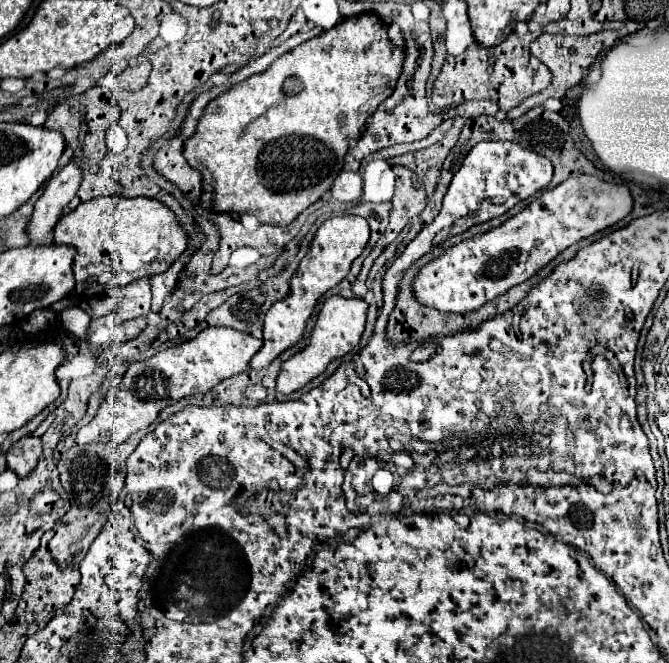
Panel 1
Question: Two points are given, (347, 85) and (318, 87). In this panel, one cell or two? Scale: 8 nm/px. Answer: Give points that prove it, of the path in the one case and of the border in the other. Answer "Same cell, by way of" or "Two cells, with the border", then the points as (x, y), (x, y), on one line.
Same cell, by way of (345, 89), (337, 87)

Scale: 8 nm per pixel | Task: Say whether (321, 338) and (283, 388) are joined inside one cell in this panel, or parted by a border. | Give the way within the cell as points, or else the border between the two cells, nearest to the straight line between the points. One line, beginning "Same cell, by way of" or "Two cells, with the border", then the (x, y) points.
Same cell, by way of (304, 364)

